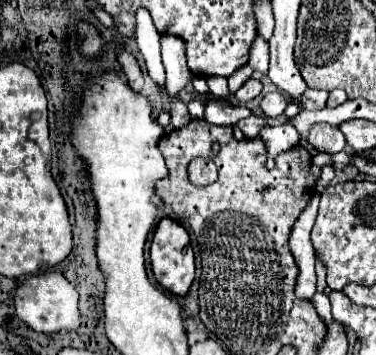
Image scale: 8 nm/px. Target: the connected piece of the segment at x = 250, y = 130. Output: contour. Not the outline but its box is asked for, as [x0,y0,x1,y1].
[238,115,268,139]

